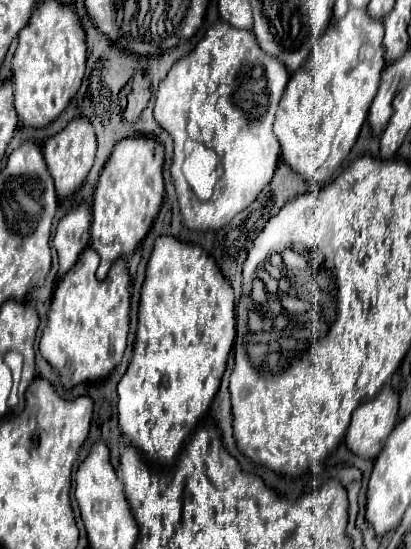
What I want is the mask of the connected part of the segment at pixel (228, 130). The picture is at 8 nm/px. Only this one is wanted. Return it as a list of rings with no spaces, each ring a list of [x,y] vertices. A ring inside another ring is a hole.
[[[218,21],[206,31],[194,51],[176,61],[160,81],[154,119],[174,139],[172,181],[188,229],[222,229],[270,183],[280,159],[280,143],[272,133],[272,123],[288,77],[280,61],[260,51],[252,31]],[[188,139],[208,145],[218,155],[224,171],[208,203],[196,197],[182,175],[184,143]]]

